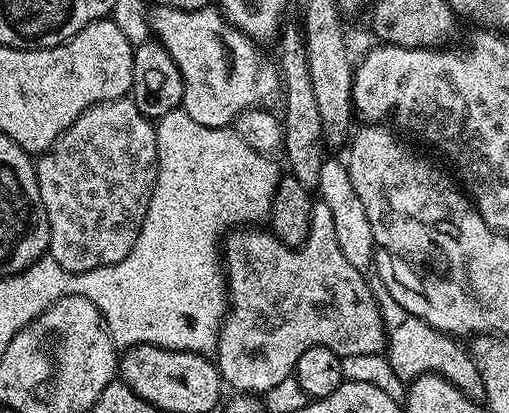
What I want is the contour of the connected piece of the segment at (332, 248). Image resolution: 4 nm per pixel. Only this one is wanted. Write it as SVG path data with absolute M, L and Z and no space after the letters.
M314 200L311 204L309 233L300 247L286 246L270 230L244 225L240 228L232 228L224 236L221 243L221 261L228 292L228 310L224 316L219 334L223 336L223 339L247 339L247 347L259 347L259 371L279 371L279 380L283 381L283 379L294 374L299 357L313 346L329 348L341 358L345 356L376 355L386 348L387 334L384 331L384 321L376 299L372 296L371 284L366 274L354 268L341 252L337 242L337 233L334 232L333 213L330 212L329 205L325 205L322 200Z

